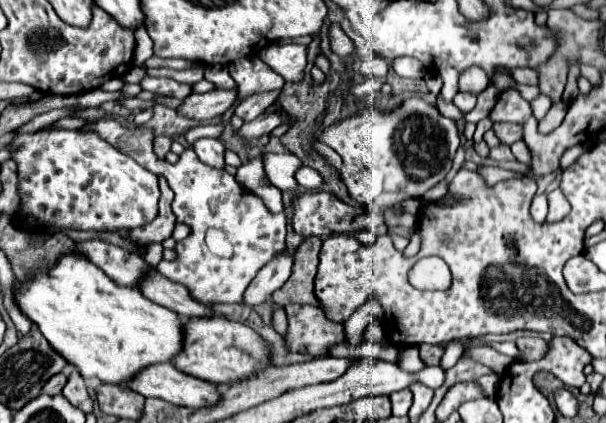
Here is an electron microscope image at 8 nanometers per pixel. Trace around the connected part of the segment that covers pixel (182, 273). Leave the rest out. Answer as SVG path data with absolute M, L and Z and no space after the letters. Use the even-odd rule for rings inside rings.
M103 118L103 120L89 122L79 130L99 134L105 142L109 142L123 154L137 160L147 170L155 172L157 176L165 176L171 190L175 192L173 214L177 222L187 224L191 228L191 234L175 246L177 258L171 262L161 260L157 270L165 278L187 286L191 296L203 306L211 308L213 304L219 304L219 302L229 302L229 304L239 302L239 298L243 298L243 290L251 284L255 274L269 260L285 252L285 234L287 234L285 212L279 212L279 214L269 212L263 200L247 192L227 170L215 170L213 166L203 164L193 152L193 148L187 148L181 154L177 164L169 164L167 160L161 160L153 152L155 134L149 128L143 128L143 126L127 128L127 126L121 126L113 118ZM211 228L223 232L229 244L229 252L225 256L211 252L207 246L205 234Z

